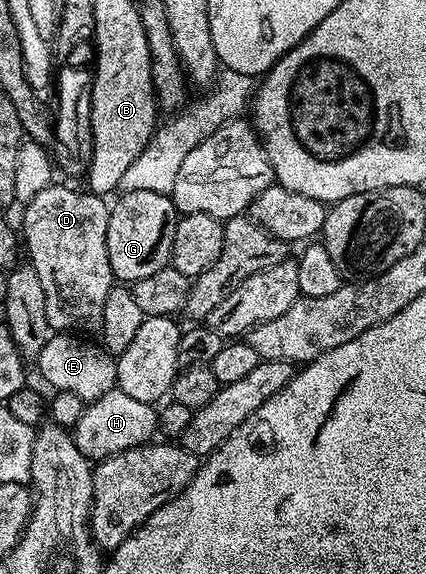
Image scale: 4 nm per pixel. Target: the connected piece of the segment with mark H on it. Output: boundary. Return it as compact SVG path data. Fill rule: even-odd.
M114 389L103 393L86 406L83 417L79 417L72 433L75 445L79 445L79 453L83 453L91 461L100 461L120 451L150 442L157 430L157 411L154 404L135 401L135 397L127 397L127 393Z

